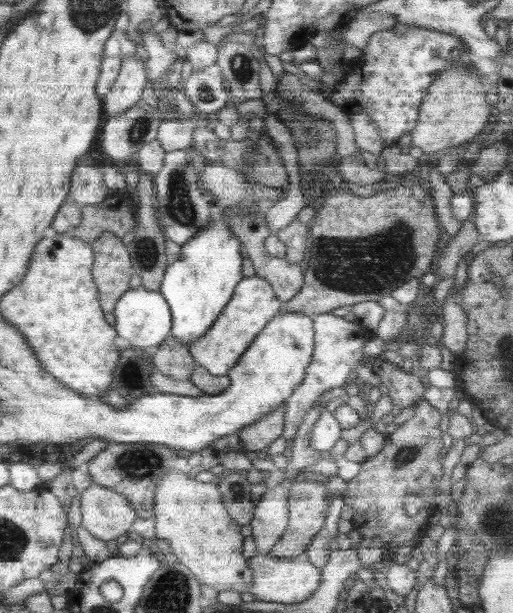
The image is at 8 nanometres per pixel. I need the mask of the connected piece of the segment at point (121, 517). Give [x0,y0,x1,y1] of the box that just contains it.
[82,484,139,541]

